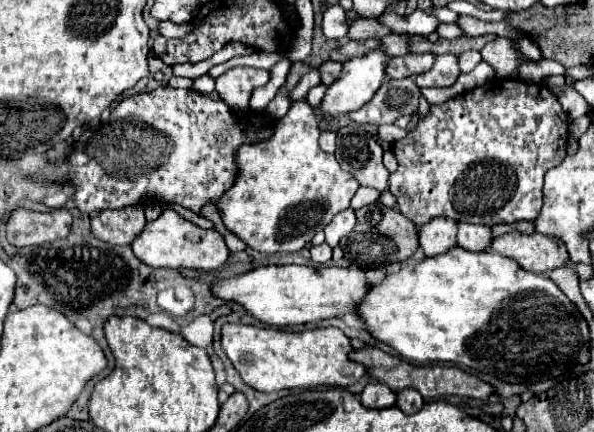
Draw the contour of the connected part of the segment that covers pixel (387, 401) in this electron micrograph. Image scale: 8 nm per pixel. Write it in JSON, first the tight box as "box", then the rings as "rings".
{"box":[361,382,395,408],"rings":[[[369,382],[365,390],[361,392],[361,404],[365,408],[389,408],[395,406],[395,392],[381,384],[381,382]]]}

